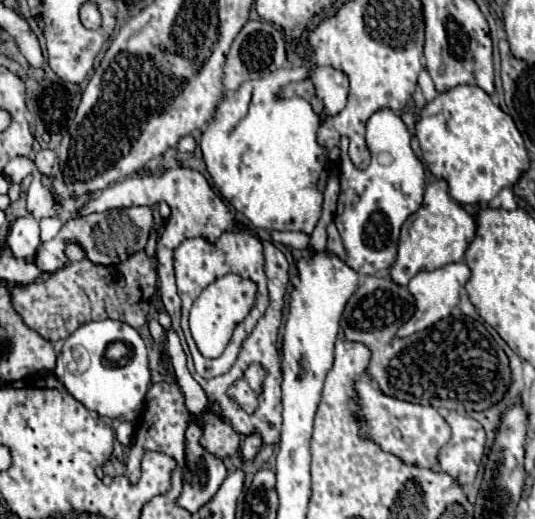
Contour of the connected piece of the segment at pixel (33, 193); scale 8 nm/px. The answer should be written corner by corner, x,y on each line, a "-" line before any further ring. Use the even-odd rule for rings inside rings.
35,176
29,190
27,190
27,210
35,216
35,218
45,218
55,214
55,210
51,210
51,202
55,196
49,194
49,190
41,184
41,178

